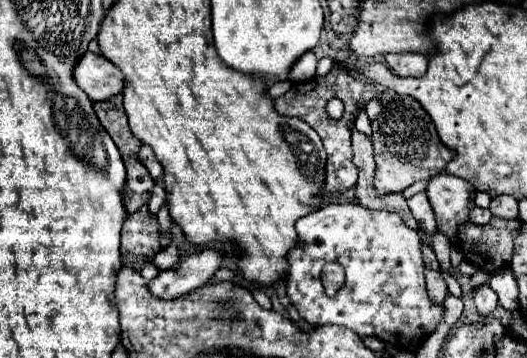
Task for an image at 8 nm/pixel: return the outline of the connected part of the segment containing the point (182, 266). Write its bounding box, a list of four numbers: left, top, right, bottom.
[149,248,225,298]

